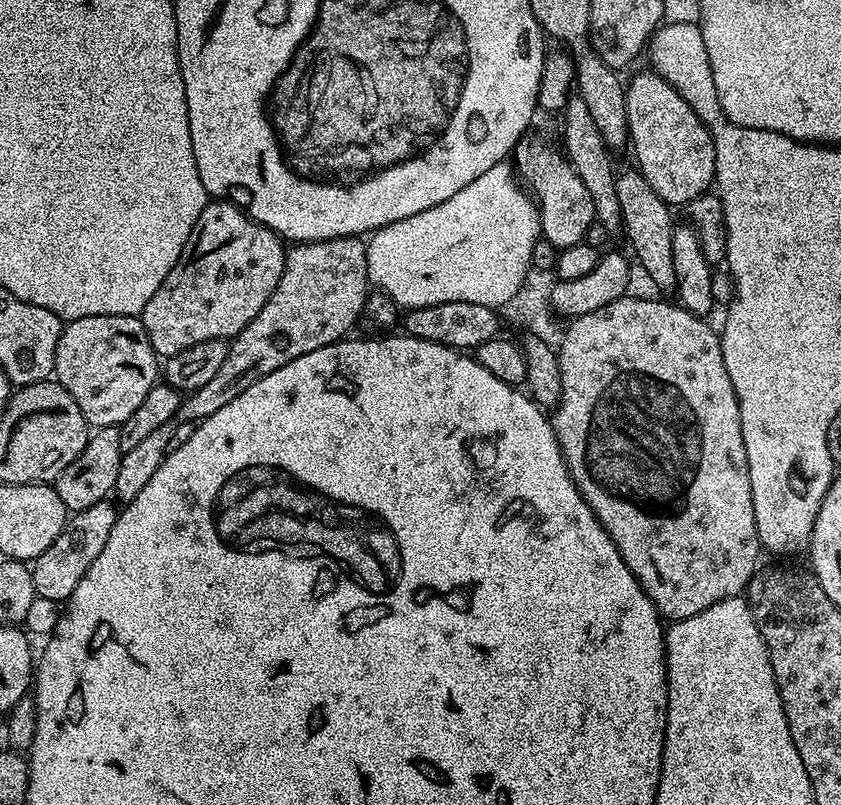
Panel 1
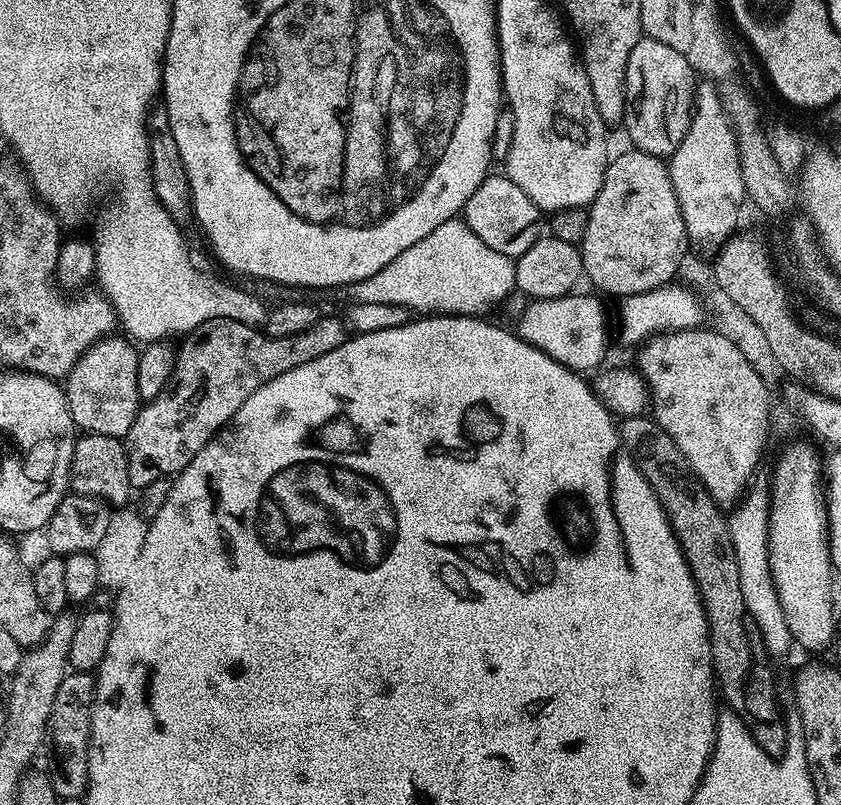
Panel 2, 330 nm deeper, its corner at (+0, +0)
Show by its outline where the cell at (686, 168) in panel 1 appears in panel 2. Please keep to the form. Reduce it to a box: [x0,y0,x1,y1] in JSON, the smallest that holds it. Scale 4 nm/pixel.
[623,38,698,158]

